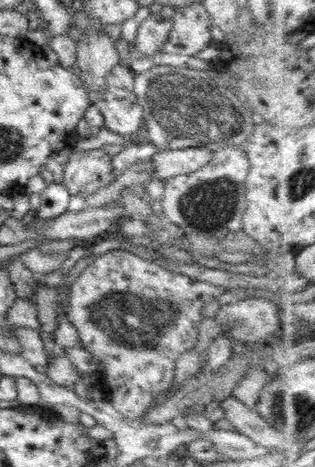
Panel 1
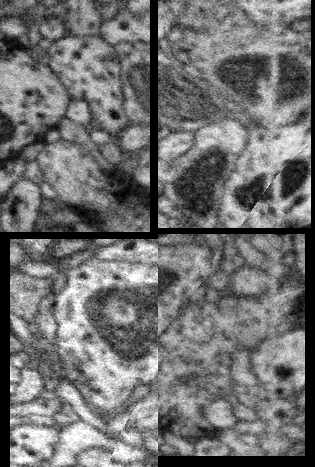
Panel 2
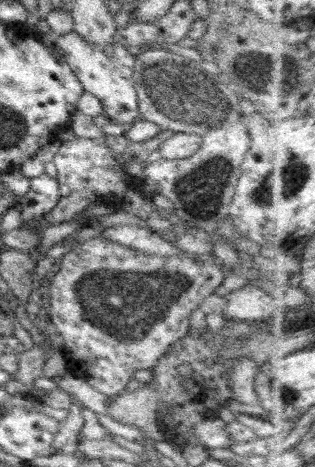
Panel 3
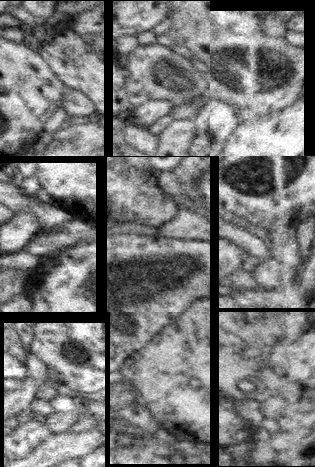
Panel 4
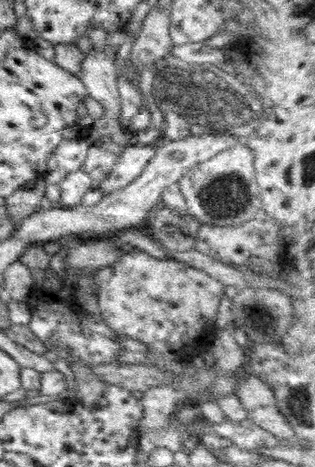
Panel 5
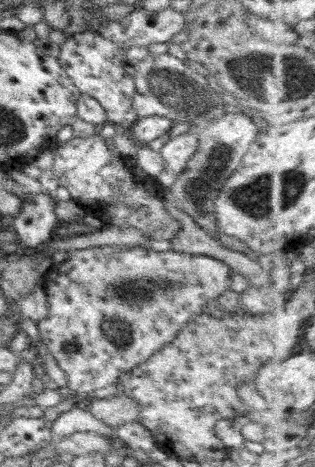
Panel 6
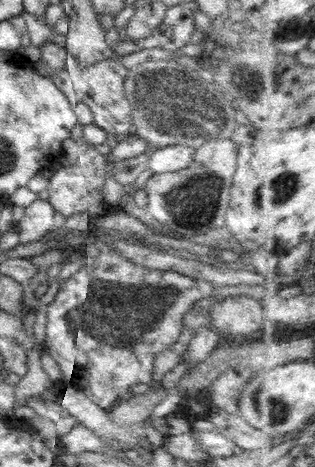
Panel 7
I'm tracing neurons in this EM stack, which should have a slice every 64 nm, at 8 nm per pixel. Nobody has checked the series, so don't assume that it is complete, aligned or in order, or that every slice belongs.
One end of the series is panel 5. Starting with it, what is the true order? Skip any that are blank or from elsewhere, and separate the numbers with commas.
5, 1, 7, 3, 2, 6, 4

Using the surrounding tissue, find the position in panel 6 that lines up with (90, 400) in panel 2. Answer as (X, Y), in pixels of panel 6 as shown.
(82, 385)

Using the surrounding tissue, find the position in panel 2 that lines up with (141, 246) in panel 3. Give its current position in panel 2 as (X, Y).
(150, 259)

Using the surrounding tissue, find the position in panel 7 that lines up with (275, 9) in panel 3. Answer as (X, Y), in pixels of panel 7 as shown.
(266, 21)

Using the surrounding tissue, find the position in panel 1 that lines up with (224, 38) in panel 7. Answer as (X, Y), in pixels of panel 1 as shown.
(233, 43)

